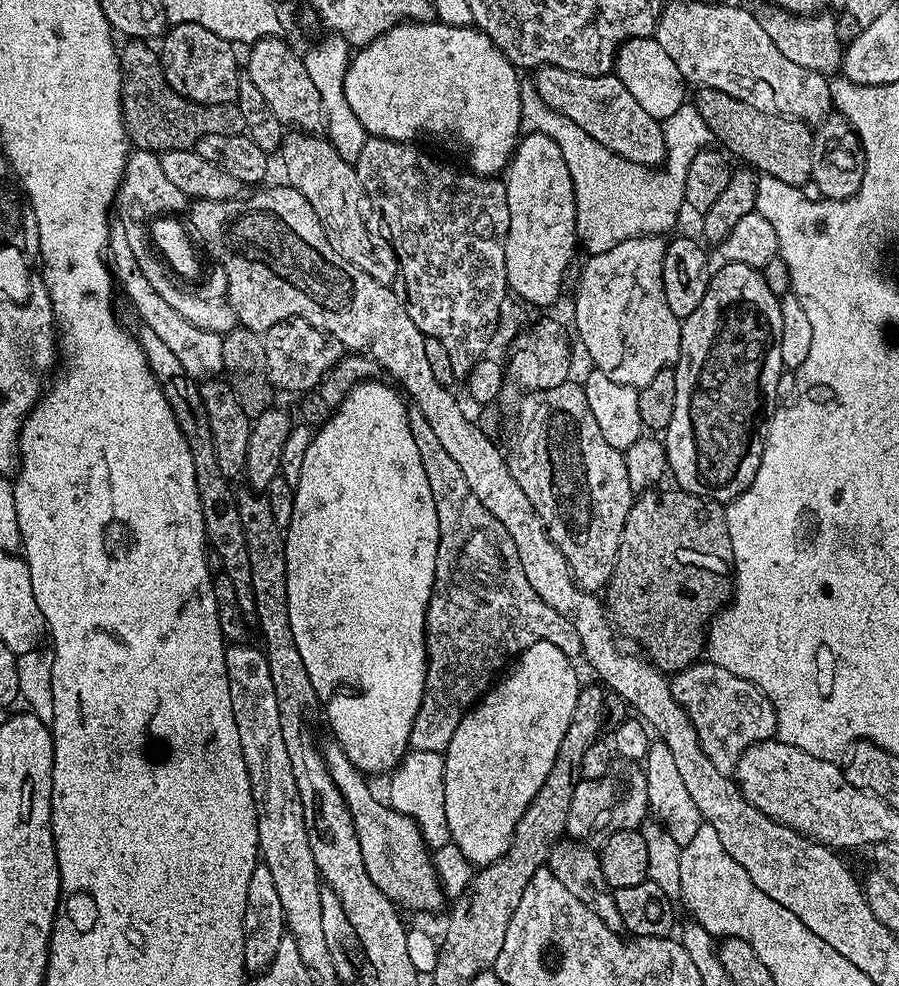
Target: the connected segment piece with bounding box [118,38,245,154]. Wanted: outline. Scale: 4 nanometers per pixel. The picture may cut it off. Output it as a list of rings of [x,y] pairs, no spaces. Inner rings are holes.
[[[128,38],[123,43],[118,52],[120,57],[122,118],[124,119],[124,129],[128,131],[129,141],[139,151],[159,154],[170,150],[182,150],[183,148],[192,150],[206,134],[245,135],[242,110],[237,108],[235,104],[195,104],[192,100],[188,100],[182,94],[175,92],[166,82],[166,74],[160,65],[157,49],[149,41]]]

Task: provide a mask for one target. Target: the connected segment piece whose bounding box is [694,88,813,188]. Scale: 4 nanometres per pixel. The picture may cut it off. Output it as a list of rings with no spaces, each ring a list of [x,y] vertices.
[[[700,88],[697,93],[694,103],[698,114],[702,114],[702,122],[706,122],[709,133],[720,139],[719,147],[725,153],[736,155],[740,162],[757,173],[778,178],[778,182],[786,182],[795,188],[811,181],[813,129],[804,121],[754,110],[754,106],[730,98],[730,94],[722,94],[722,90]]]

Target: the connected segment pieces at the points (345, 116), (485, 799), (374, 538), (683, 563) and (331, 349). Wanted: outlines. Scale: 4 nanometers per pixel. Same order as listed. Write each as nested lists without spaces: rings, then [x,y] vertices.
[[[324,34],[324,37],[309,52],[305,51],[303,53],[303,58],[306,74],[310,74],[310,82],[314,82],[314,87],[318,90],[318,98],[322,102],[322,110],[324,111],[322,124],[325,129],[328,127],[328,132],[326,131],[327,139],[334,146],[334,150],[338,150],[338,154],[347,164],[355,165],[358,154],[362,154],[362,146],[367,142],[369,135],[365,132],[362,122],[358,122],[354,110],[350,110],[350,102],[346,102],[346,86],[344,83],[350,63],[350,46],[340,36]]]
[[[535,643],[521,652],[509,667],[510,672],[491,687],[478,703],[458,722],[454,738],[444,757],[444,781],[446,782],[446,820],[450,822],[452,843],[456,844],[474,866],[492,864],[510,846],[522,814],[534,802],[534,794],[542,790],[550,766],[562,746],[562,734],[574,718],[574,702],[578,702],[580,688],[568,688],[572,665],[568,656],[553,643]]]
[[[377,378],[377,379],[375,379],[375,380],[367,380],[367,381],[366,381],[366,382],[365,382],[365,384],[359,384],[359,385],[358,385],[358,386],[354,386],[354,390],[350,390],[350,394],[346,394],[346,398],[345,398],[345,399],[344,399],[344,400],[343,400],[343,401],[342,401],[342,402],[341,402],[341,403],[340,403],[340,404],[339,404],[339,405],[338,405],[338,406],[337,406],[337,407],[336,407],[336,408],[335,408],[335,410],[334,410],[334,411],[333,411],[333,413],[332,413],[332,416],[331,416],[331,417],[330,417],[330,419],[329,419],[329,421],[328,421],[328,422],[326,422],[326,424],[325,424],[325,425],[322,425],[322,426],[321,426],[321,428],[320,428],[320,429],[318,429],[318,431],[317,431],[317,432],[316,432],[316,433],[315,433],[315,435],[313,435],[313,437],[312,437],[312,441],[311,441],[311,442],[310,442],[310,446],[309,446],[309,447],[308,447],[308,449],[307,449],[307,450],[306,450],[306,454],[305,454],[305,455],[304,455],[304,457],[303,457],[303,458],[302,458],[302,474],[301,474],[301,475],[300,475],[300,481],[299,481],[299,482],[298,482],[298,483],[297,483],[297,484],[295,484],[295,485],[294,485],[294,491],[293,491],[293,494],[292,494],[292,497],[293,497],[293,498],[294,498],[294,514],[293,514],[293,515],[292,515],[292,517],[291,517],[291,518],[290,518],[290,522],[289,522],[289,523],[288,523],[288,527],[287,527],[287,529],[286,529],[286,535],[285,535],[285,537],[284,537],[284,549],[285,549],[285,550],[286,550],[286,602],[287,602],[287,603],[288,603],[288,609],[289,609],[289,610],[290,610],[290,630],[294,630],[294,642],[298,642],[298,654],[302,654],[302,666],[306,666],[306,674],[310,674],[310,682],[314,682],[314,690],[315,690],[315,691],[316,691],[316,696],[317,696],[317,698],[319,698],[319,699],[320,699],[320,700],[321,700],[321,702],[322,702],[322,704],[323,704],[323,707],[324,707],[324,708],[325,708],[325,709],[326,709],[326,716],[327,716],[327,712],[328,712],[328,724],[329,724],[329,726],[330,726],[330,727],[332,727],[332,732],[333,732],[333,734],[334,734],[334,735],[336,735],[336,736],[333,736],[333,737],[334,737],[334,740],[335,740],[335,743],[337,743],[337,744],[340,744],[340,745],[341,745],[341,746],[342,746],[342,750],[343,750],[343,751],[344,751],[344,753],[345,753],[345,754],[346,754],[346,758],[350,758],[350,762],[354,762],[354,766],[355,766],[355,767],[356,767],[356,768],[357,768],[357,770],[359,770],[359,772],[363,772],[363,773],[365,773],[365,774],[371,774],[371,772],[385,772],[385,774],[388,774],[388,773],[391,773],[391,772],[392,772],[392,771],[393,771],[393,769],[395,769],[395,767],[396,767],[396,765],[397,765],[397,764],[399,764],[399,763],[400,763],[400,761],[401,761],[401,760],[403,760],[403,759],[404,759],[404,757],[405,757],[405,755],[406,755],[406,753],[407,753],[407,752],[408,752],[408,751],[409,751],[409,748],[410,748],[410,745],[409,745],[409,743],[408,743],[408,739],[409,739],[409,738],[410,738],[410,730],[411,730],[411,729],[412,729],[412,727],[413,727],[413,726],[414,726],[414,718],[415,718],[415,717],[416,717],[416,715],[417,715],[417,714],[418,714],[418,706],[422,706],[422,698],[423,698],[423,697],[424,697],[424,687],[425,687],[425,686],[426,686],[426,670],[427,670],[427,669],[428,669],[428,651],[427,651],[427,650],[426,650],[426,638],[425,638],[425,637],[424,637],[424,627],[425,627],[425,626],[426,626],[426,610],[427,610],[427,609],[428,609],[428,603],[429,603],[429,602],[430,602],[430,594],[431,594],[431,593],[432,593],[432,587],[433,587],[433,586],[434,586],[434,570],[435,570],[435,569],[436,569],[436,559],[437,559],[437,558],[438,558],[438,538],[439,538],[439,537],[440,537],[440,535],[439,535],[439,534],[438,534],[438,510],[434,510],[434,494],[430,494],[430,482],[426,482],[426,470],[422,470],[422,458],[421,458],[421,457],[420,457],[420,455],[419,455],[419,454],[418,454],[418,445],[417,445],[417,444],[416,444],[416,443],[415,443],[415,442],[414,442],[414,434],[413,434],[413,433],[412,433],[412,431],[411,431],[411,430],[410,430],[410,422],[409,422],[409,421],[408,421],[408,410],[409,410],[409,405],[408,405],[408,404],[407,404],[407,403],[406,403],[406,400],[405,400],[405,397],[404,397],[404,396],[403,396],[403,395],[401,395],[401,393],[400,393],[400,392],[399,392],[399,391],[397,391],[397,389],[396,389],[396,388],[395,388],[395,387],[393,387],[393,385],[392,385],[392,384],[391,384],[391,383],[388,383],[388,384],[389,384],[389,385],[388,385],[388,384],[383,384],[383,382],[382,382],[382,381],[383,381],[383,379],[380,379],[380,378]]]
[[[675,490],[676,492],[656,491],[641,491],[633,499],[630,514],[626,514],[626,526],[622,530],[614,570],[608,580],[606,589],[606,607],[615,631],[621,637],[627,638],[629,636],[630,639],[637,640],[641,644],[639,647],[642,649],[643,655],[651,660],[655,668],[659,668],[665,674],[675,674],[681,672],[683,668],[688,668],[691,664],[697,663],[705,655],[706,629],[712,623],[713,616],[717,615],[734,595],[734,580],[730,573],[733,571],[736,559],[734,558],[734,546],[730,542],[730,530],[726,522],[726,508],[721,501],[708,500],[704,496],[695,496],[683,490]]]
[[[281,320],[269,332],[263,333],[266,346],[266,366],[273,389],[303,394],[313,391],[321,378],[346,354],[338,338],[315,328],[305,320]]]

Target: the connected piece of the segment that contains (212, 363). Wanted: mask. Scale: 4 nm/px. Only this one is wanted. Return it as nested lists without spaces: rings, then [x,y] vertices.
[[[113,221],[109,225],[108,233],[108,256],[110,264],[120,284],[128,296],[133,308],[136,310],[140,321],[146,328],[153,330],[163,343],[175,355],[183,368],[193,379],[202,380],[211,376],[219,375],[224,368],[222,362],[222,340],[219,332],[202,330],[188,322],[176,310],[171,309],[169,305],[157,293],[154,286],[150,285],[142,270],[139,269],[138,262],[135,261],[135,255],[131,251],[130,242],[127,241],[124,226],[120,221]]]

